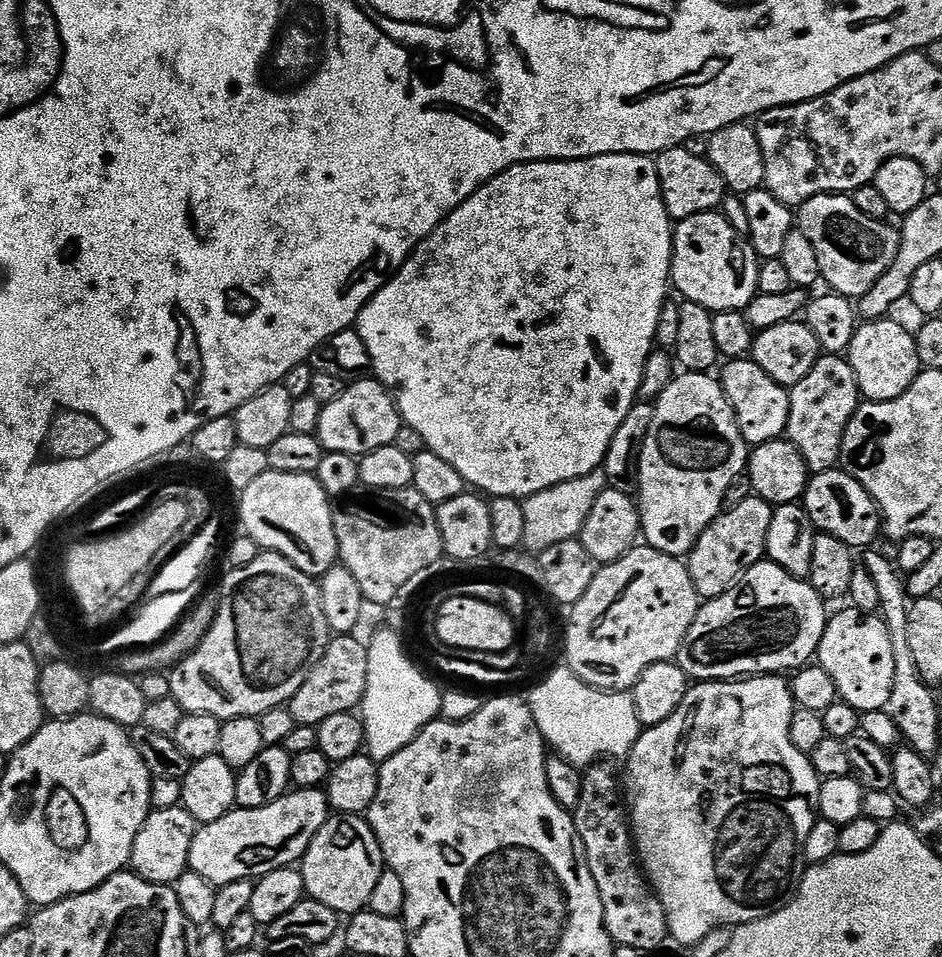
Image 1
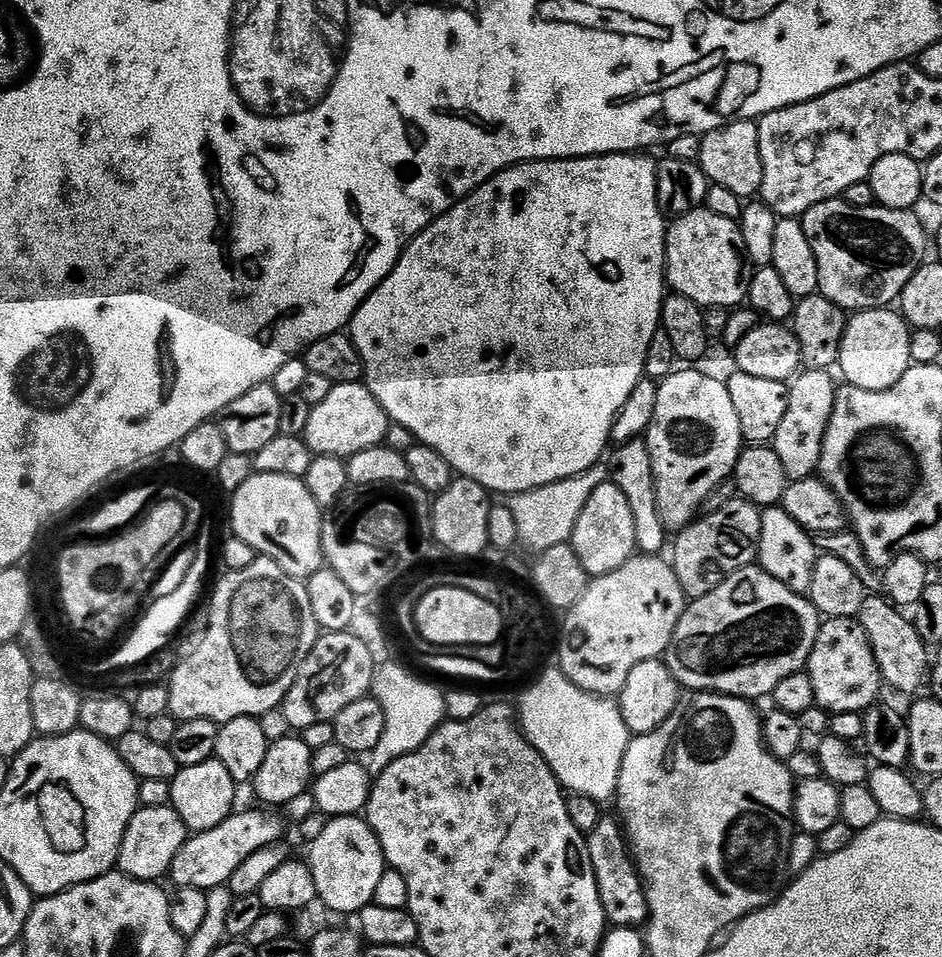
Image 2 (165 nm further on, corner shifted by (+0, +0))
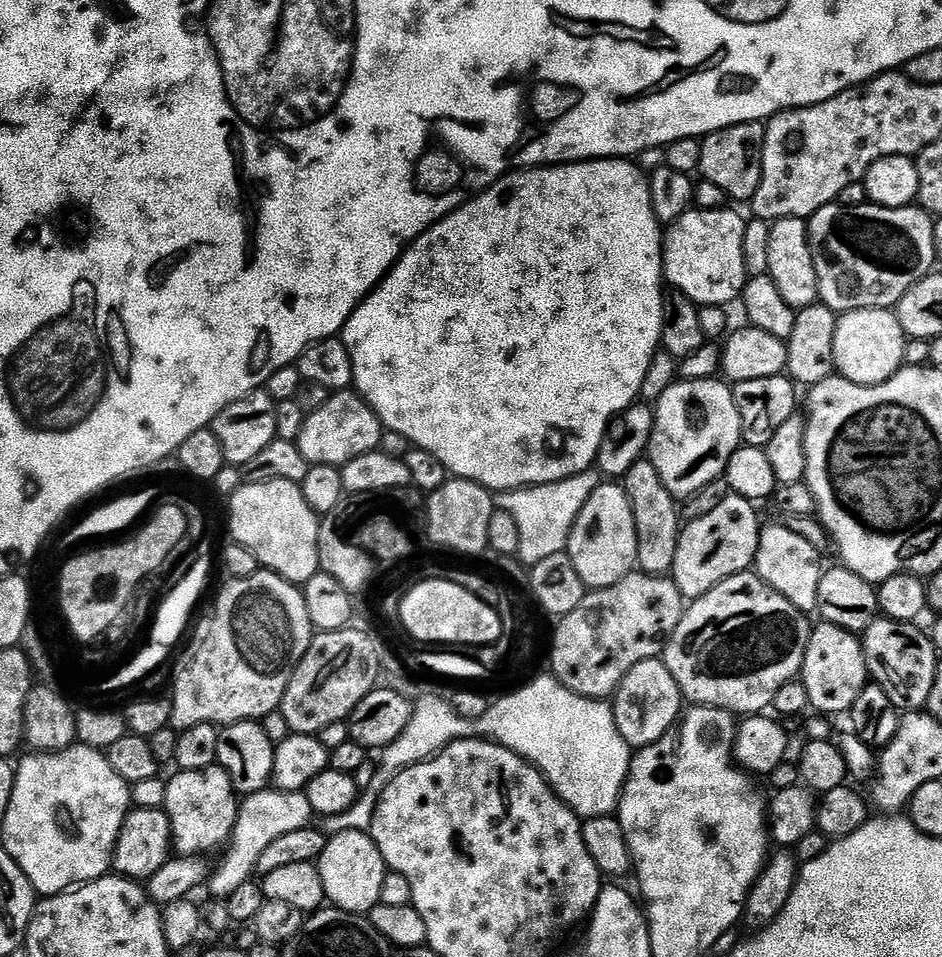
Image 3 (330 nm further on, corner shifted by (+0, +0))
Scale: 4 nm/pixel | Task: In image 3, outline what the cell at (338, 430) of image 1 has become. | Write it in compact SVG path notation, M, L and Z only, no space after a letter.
M345 390L329 395L328 401L305 419L298 443L309 465L343 466L354 458L365 456L367 452L377 451L384 431L386 429L377 418L375 410L363 396L355 391Z

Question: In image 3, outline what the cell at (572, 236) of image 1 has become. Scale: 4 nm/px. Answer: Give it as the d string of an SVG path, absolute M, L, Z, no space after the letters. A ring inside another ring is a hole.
M624 158L578 160L570 164L512 170L491 183L485 192L454 209L449 216L448 213L441 215L400 253L392 271L352 311L352 317L343 326L342 339L352 359L355 391L375 410L387 431L402 434L409 445L434 454L453 477L472 480L499 494L533 484L558 482L589 471L596 463L608 425L640 396L650 362L661 347L664 335L665 233L652 205L649 177L643 176ZM612 228L628 228L628 240L619 240ZM559 432L564 432L565 456L548 452L548 443Z

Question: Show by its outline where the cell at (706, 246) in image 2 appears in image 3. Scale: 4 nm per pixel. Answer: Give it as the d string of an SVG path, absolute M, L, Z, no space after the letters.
M689 210L671 225L672 229L667 229L664 237L664 279L675 291L681 292L683 296L689 296L692 303L697 306L705 306L704 304L732 304L741 299L744 286L750 279L750 269L746 258L744 257L744 229L746 227L745 217L740 217L736 212L696 212L697 210Z

